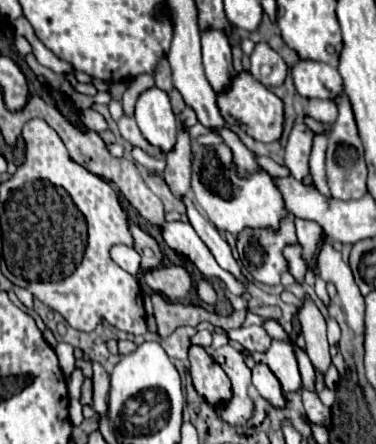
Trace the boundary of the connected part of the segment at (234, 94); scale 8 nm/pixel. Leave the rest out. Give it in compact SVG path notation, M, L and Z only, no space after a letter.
M240 72L232 80L230 90L226 90L222 96L218 96L218 106L220 106L220 112L222 112L224 120L230 126L240 126L254 140L270 144L270 142L276 142L276 140L282 138L284 102L272 90L268 90L264 84L254 80L248 72Z

